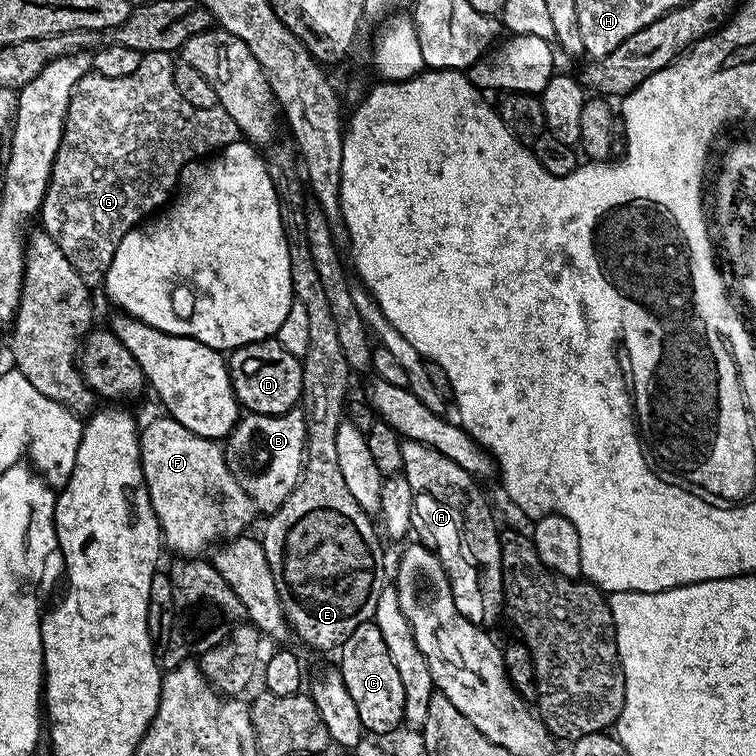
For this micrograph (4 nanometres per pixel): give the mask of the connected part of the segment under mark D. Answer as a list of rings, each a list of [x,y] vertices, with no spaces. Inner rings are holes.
[[[269,338],[259,340],[258,342],[250,342],[242,344],[231,349],[232,356],[227,357],[228,373],[230,374],[230,382],[232,389],[236,395],[241,409],[248,412],[257,412],[258,414],[266,414],[267,416],[277,416],[278,414],[286,414],[293,411],[301,403],[302,400],[302,366],[300,365],[301,357],[290,354],[290,350],[286,350],[286,346],[282,346],[279,339]]]

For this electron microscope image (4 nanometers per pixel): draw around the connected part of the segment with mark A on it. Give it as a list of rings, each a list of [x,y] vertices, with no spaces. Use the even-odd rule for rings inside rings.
[[[401,439],[402,475],[410,482],[412,502],[414,505],[414,532],[419,543],[431,548],[448,575],[448,581],[454,594],[454,606],[458,606],[458,614],[471,624],[489,626],[496,624],[505,615],[504,575],[502,574],[502,532],[496,529],[496,520],[492,517],[492,508],[486,497],[480,493],[477,481],[458,462],[438,454],[430,446],[422,442]]]

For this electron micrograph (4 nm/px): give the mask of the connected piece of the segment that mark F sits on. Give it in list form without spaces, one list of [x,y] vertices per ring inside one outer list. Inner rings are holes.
[[[160,414],[157,420],[150,421],[145,428],[143,425],[139,434],[144,485],[148,487],[148,497],[160,523],[162,544],[167,551],[169,548],[170,551],[176,552],[172,554],[180,558],[196,558],[204,554],[204,551],[207,553],[213,546],[219,545],[222,538],[243,536],[251,529],[248,527],[252,524],[252,515],[257,515],[258,509],[242,490],[242,486],[238,486],[228,465],[228,459],[224,457],[223,447],[217,441],[202,438],[194,434],[194,430],[186,430],[182,422],[167,414]]]

